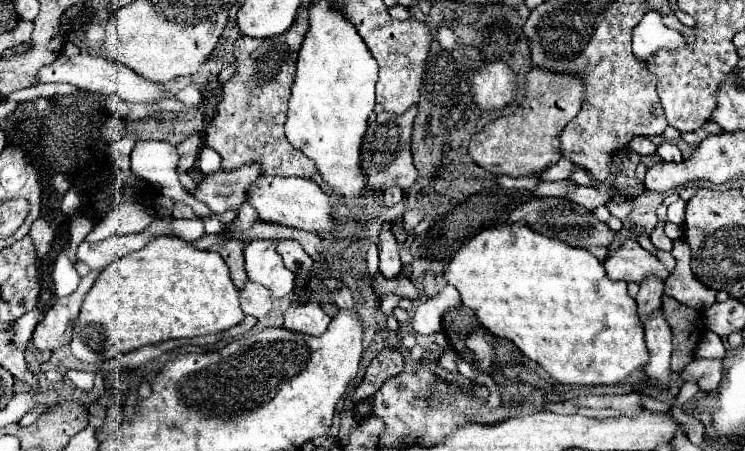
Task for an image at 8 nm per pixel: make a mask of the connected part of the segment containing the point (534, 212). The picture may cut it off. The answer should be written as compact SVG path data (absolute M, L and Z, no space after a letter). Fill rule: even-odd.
M542 197L542 199L532 199L528 203L518 205L508 215L508 223L518 223L518 221L526 221L526 225L536 233L542 233L546 237L560 239L568 245L586 249L600 261L604 261L604 257L608 255L608 247L614 239L614 231L610 231L602 221L594 219L594 215L586 207L576 205L576 203L562 199L562 197Z

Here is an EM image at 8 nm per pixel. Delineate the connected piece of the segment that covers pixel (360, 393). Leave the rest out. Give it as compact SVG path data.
M386 347L382 349L374 359L372 363L368 365L366 369L366 375L364 379L360 381L360 385L356 387L354 391L354 401L362 401L366 397L372 397L378 387L382 387L382 383L398 373L402 373L406 367L406 361L404 361L404 355L400 349L396 347Z

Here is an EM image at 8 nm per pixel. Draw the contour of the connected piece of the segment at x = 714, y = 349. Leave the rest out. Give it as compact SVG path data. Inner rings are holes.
M706 331L696 347L696 357L702 357L702 359L720 359L720 357L724 357L724 353L726 353L726 349L724 349L722 341L712 331Z

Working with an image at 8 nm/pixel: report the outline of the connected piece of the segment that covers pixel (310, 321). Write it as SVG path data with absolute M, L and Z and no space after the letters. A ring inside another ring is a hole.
M318 301L290 303L290 307L284 313L284 327L306 335L322 335L328 323L330 323L330 317L322 311Z

